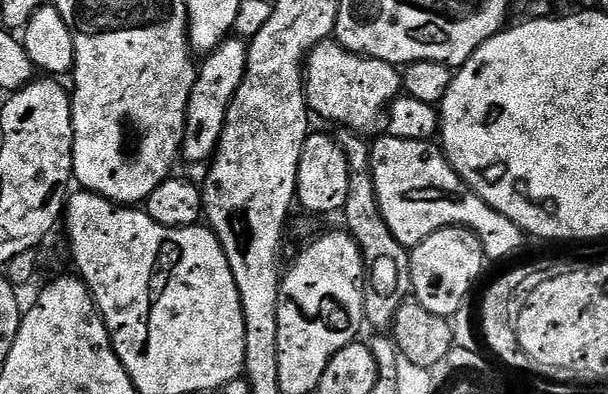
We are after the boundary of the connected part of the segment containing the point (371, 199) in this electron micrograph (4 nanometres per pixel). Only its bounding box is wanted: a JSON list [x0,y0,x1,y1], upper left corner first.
[338,129,412,332]

